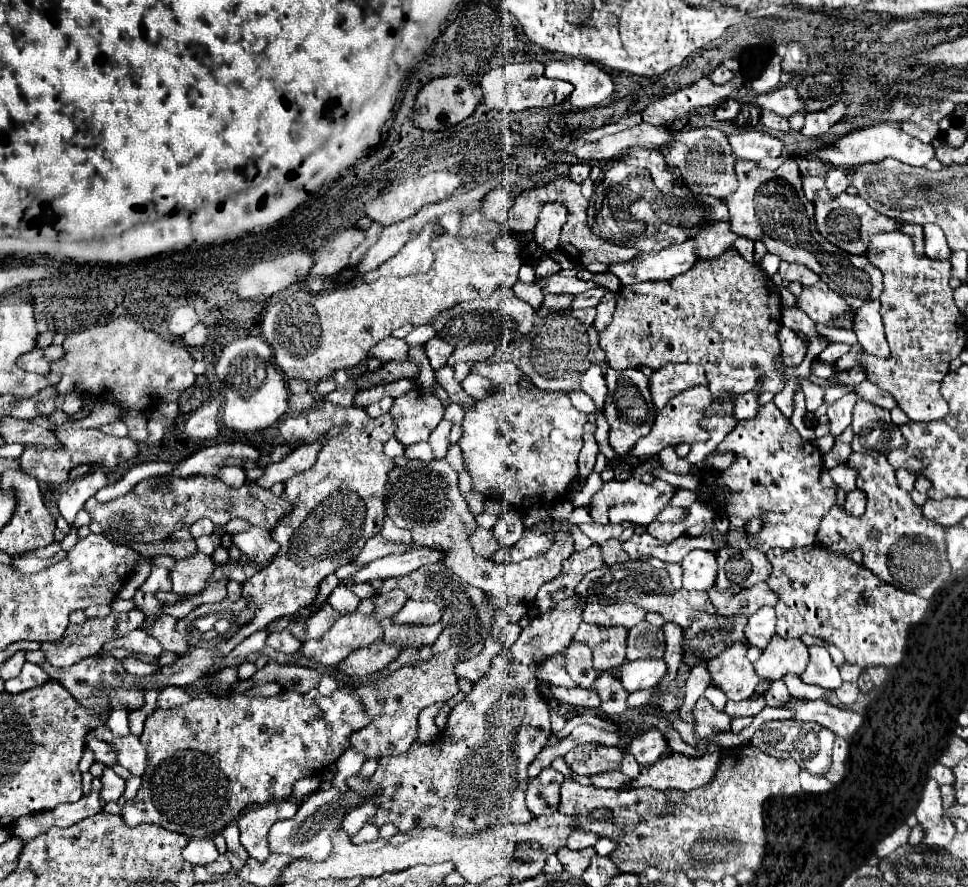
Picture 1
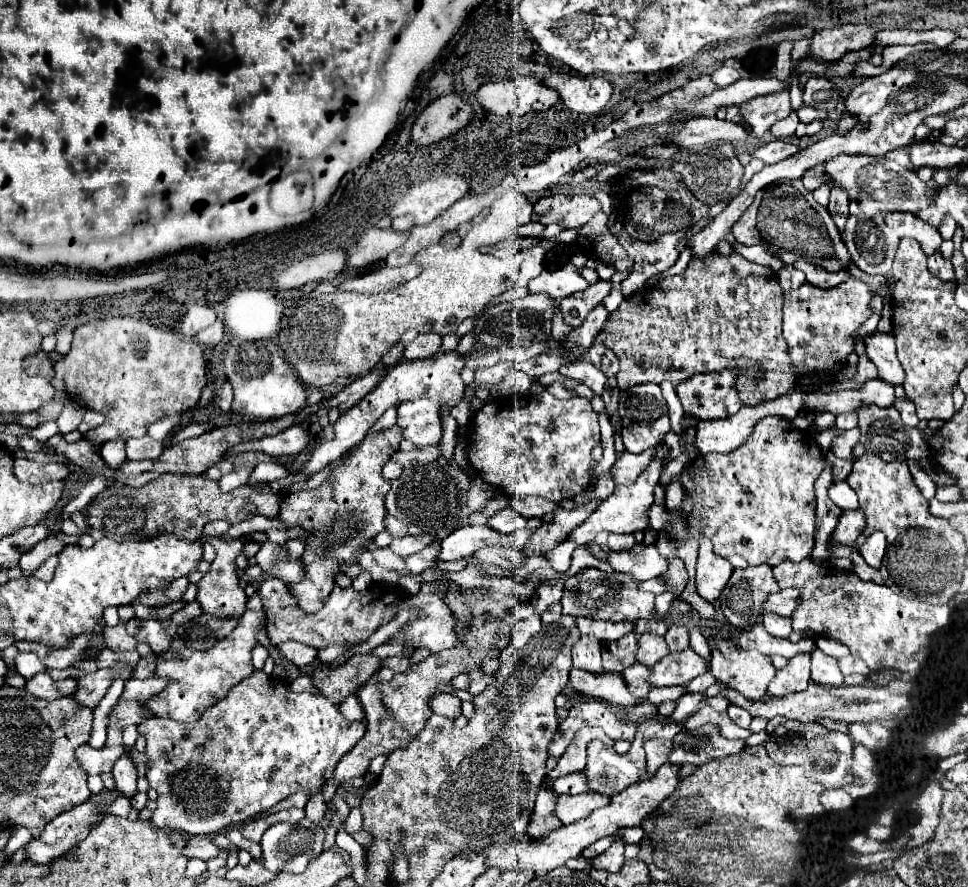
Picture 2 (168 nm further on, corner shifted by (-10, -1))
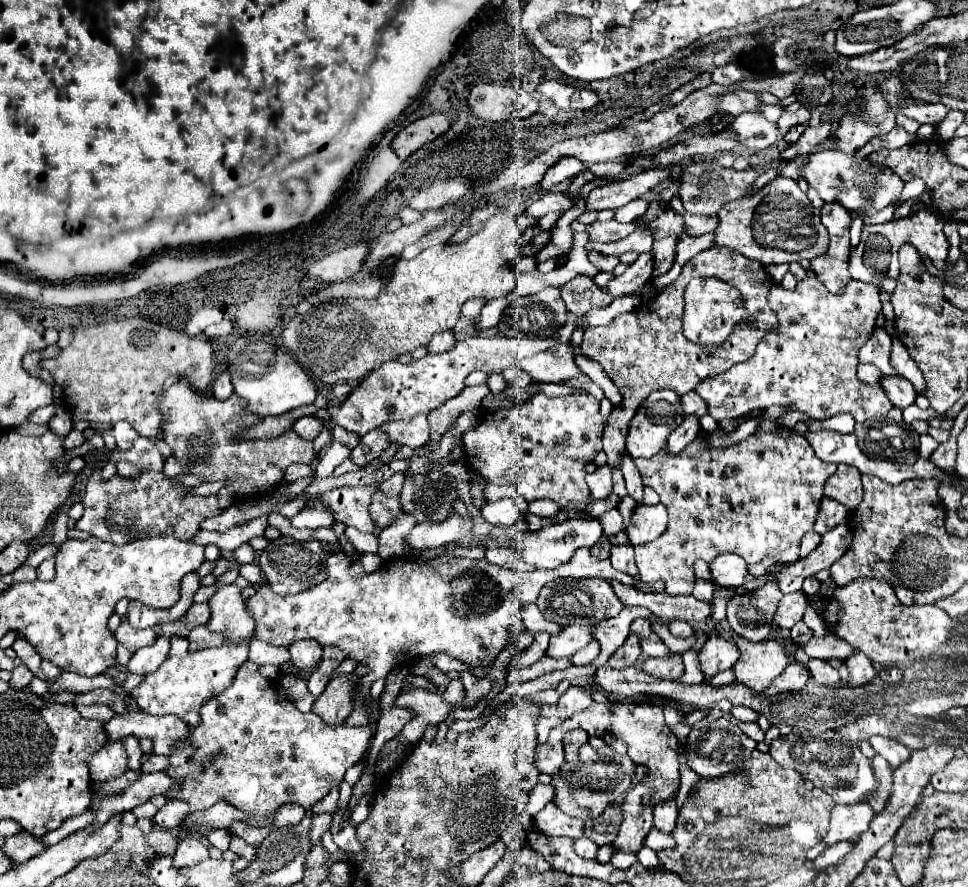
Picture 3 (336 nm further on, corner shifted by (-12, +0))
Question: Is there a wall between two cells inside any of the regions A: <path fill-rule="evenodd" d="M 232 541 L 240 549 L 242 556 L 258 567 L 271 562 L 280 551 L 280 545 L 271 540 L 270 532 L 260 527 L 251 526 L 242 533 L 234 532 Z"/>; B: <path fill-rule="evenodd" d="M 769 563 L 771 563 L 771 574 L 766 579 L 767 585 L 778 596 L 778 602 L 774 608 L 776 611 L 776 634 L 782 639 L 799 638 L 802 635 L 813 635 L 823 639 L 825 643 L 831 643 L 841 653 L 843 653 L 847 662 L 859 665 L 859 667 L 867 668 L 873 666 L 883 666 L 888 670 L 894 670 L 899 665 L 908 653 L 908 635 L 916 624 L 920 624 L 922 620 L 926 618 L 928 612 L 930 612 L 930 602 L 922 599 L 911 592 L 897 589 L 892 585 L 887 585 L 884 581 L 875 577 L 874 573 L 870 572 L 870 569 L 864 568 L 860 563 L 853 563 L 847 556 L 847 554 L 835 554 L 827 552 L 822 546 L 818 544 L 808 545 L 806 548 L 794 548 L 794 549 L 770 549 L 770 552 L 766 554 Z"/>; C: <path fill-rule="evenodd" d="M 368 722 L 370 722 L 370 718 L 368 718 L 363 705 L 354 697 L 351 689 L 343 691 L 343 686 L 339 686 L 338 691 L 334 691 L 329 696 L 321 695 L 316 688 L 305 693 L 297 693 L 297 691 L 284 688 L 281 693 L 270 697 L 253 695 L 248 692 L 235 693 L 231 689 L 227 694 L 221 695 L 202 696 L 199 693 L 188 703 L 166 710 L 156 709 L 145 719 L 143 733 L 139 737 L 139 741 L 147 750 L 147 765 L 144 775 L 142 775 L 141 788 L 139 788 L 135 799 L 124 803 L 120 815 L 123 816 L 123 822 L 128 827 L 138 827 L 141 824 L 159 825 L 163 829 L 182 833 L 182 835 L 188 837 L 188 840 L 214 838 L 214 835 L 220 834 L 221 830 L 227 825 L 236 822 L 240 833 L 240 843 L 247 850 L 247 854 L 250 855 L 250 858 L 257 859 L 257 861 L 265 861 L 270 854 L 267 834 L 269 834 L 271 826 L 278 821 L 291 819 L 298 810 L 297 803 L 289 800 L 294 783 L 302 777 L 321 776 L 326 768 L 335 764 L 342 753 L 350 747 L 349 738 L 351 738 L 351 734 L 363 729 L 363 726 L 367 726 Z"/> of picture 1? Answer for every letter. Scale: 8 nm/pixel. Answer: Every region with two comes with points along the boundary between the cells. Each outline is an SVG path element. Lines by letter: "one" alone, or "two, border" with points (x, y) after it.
A: one
B: one
C: two, border (288, 798), (266, 802), (262, 805), (252, 805), (236, 821)

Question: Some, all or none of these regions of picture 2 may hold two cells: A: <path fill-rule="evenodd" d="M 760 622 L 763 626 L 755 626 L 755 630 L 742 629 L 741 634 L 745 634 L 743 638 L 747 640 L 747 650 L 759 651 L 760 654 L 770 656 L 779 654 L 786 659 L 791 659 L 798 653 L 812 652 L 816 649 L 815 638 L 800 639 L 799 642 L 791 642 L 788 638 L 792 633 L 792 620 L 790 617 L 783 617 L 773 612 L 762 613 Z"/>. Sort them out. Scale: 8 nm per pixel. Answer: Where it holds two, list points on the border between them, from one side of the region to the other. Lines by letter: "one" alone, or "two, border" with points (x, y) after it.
A: two, border (763, 625), (775, 637), (787, 639)

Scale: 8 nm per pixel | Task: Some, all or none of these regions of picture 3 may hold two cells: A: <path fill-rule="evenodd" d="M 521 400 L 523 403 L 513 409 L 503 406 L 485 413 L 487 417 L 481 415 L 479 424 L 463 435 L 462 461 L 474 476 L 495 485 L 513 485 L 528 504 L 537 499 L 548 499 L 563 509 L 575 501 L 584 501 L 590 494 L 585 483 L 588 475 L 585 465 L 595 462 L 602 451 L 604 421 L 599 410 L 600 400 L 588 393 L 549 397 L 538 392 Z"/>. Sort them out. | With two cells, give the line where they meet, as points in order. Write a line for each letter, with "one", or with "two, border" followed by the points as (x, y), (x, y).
A: one

